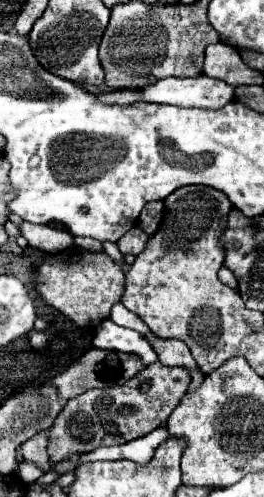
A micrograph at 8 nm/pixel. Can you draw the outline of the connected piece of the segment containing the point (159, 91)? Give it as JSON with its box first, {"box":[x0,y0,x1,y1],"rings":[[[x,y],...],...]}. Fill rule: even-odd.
{"box":[144,74,234,110],"rings":[[[204,74],[196,78],[164,78],[144,88],[144,100],[218,110],[234,100],[234,86]]]}

